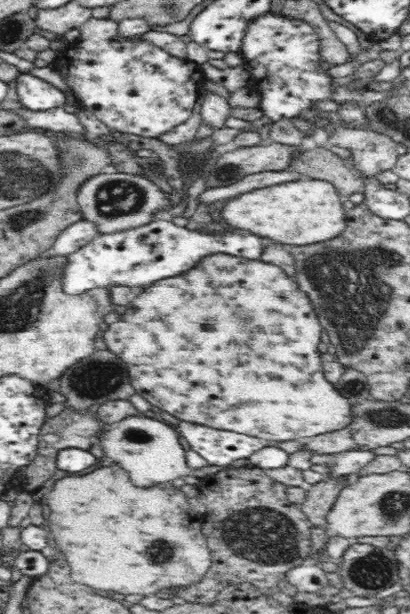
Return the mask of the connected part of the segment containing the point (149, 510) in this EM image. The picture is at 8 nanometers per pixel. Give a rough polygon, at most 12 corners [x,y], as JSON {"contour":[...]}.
{"contour":[[126,470],[55,482],[50,537],[76,583],[198,584],[213,559],[184,492]]}

